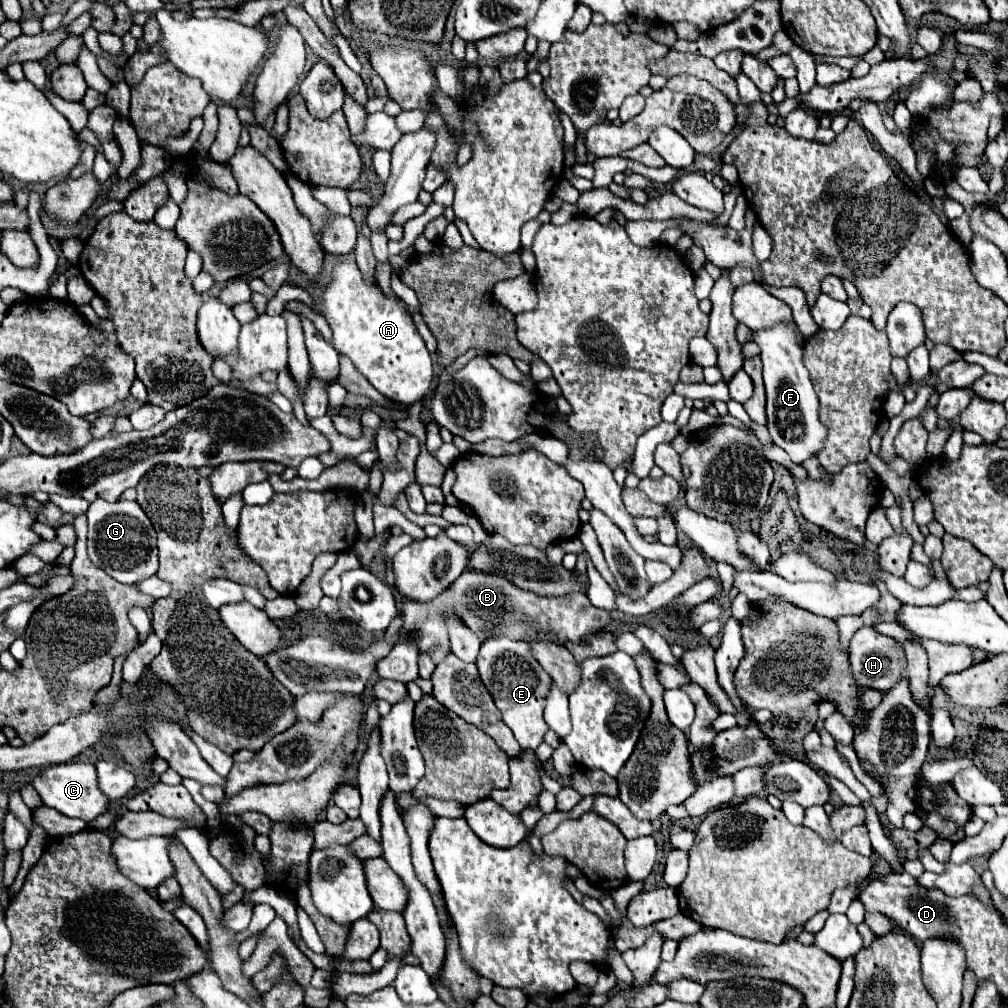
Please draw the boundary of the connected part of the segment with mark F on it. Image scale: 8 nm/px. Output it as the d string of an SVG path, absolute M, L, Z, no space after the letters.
M778 322L766 330L754 330L752 342L758 344L760 360L764 366L762 374L766 386L768 432L774 444L786 450L792 462L800 464L822 450L826 426L818 418L818 396L802 362L802 346L798 346L798 338L794 338L794 334L794 326L782 326L782 322Z

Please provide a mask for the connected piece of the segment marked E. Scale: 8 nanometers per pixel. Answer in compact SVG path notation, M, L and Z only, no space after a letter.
M504 636L488 638L480 648L476 666L480 670L482 682L492 694L496 708L502 712L502 718L506 726L514 732L518 744L524 750L536 750L542 744L542 738L548 730L542 712L550 690L550 676L530 654L530 646L526 642L514 642Z

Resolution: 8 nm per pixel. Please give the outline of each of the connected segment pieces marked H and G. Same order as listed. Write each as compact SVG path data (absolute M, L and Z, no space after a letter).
M864 626L860 628L852 640L850 640L850 670L852 678L862 688L874 688L874 690L890 690L894 682L900 678L900 660L904 658L902 646L894 644L894 638L878 634L874 628Z
M102 502L90 504L88 512L88 558L108 576L122 584L136 584L158 572L156 530L138 502Z

